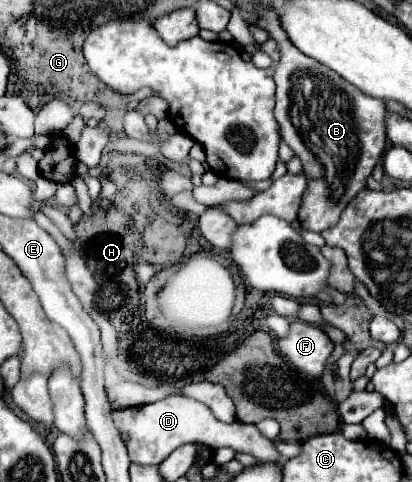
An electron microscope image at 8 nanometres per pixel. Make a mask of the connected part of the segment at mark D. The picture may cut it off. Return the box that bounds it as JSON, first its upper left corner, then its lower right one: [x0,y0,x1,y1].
[111,395,283,465]

